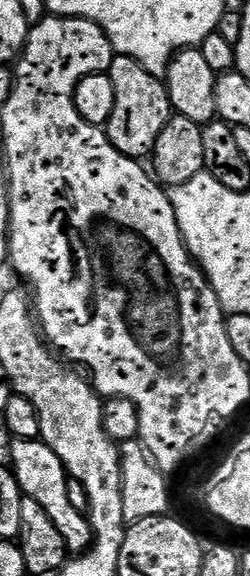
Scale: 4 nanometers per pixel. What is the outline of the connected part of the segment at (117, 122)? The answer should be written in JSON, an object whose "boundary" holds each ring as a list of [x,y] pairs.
{"boundary":[[[113,54],[106,73],[110,81],[114,81],[114,113],[110,113],[106,128],[110,145],[126,157],[147,160],[154,149],[154,141],[158,141],[162,129],[166,129],[174,114],[168,84],[164,79],[154,77],[154,73],[146,73],[134,57],[125,55]]]}

